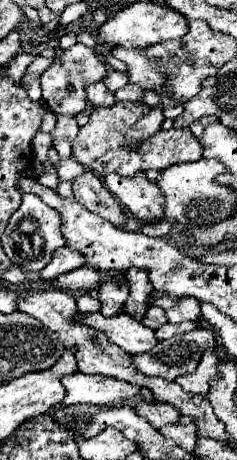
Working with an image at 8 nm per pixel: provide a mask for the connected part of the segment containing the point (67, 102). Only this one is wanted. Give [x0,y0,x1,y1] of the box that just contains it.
[40,43,106,115]

